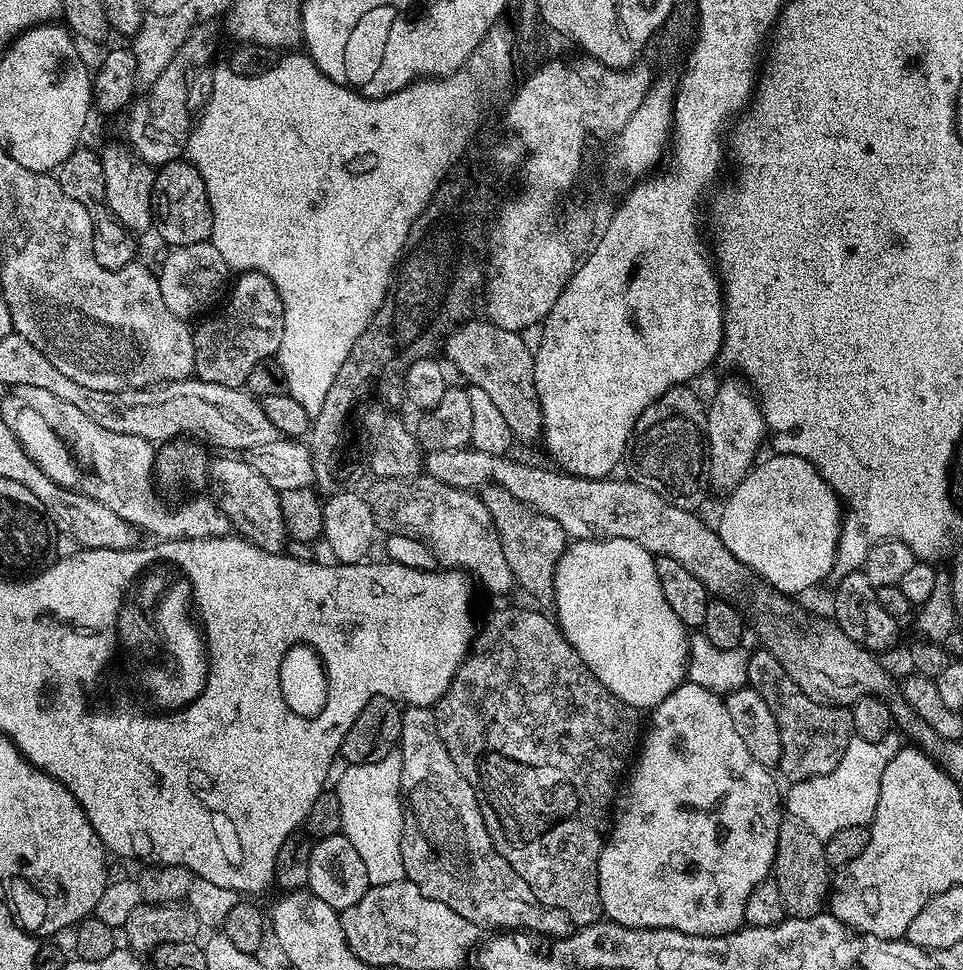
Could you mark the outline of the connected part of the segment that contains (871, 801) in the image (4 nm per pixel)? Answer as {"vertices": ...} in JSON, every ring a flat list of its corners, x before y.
{"vertices":[[896,730,886,734,886,738,878,738,878,742,866,742,866,738,853,735,852,741,846,746,846,754,842,754,842,762,838,762,830,774,798,780,789,787,792,789,786,792,787,815,810,829,820,841,828,840,843,828,871,825,872,816,880,804,878,790,882,770,886,770,890,758,894,758,901,747,902,736]]}

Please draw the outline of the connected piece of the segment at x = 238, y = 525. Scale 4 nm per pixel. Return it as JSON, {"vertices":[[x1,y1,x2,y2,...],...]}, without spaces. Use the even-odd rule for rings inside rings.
{"vertices":[[232,454,221,455,221,460,213,459,210,464,210,481,217,506,231,522,233,529,243,539,249,540,267,552,283,553,286,548,288,531,282,522,280,493,269,482,266,482,258,470,250,466,244,458]]}

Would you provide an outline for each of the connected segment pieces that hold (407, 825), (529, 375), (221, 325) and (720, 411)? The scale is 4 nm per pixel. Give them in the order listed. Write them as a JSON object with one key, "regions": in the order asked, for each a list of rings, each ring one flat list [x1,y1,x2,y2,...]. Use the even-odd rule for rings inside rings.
{"regions":[[[405,707,400,713,402,718,402,734,398,745,398,755,402,762,402,774,400,775,400,794,404,805,404,829,402,830,402,842,400,843,400,853,402,854,402,866,407,879,414,882,414,886,418,886,418,890,422,890,422,894,426,894,426,898,434,898,438,902,443,902,445,906,450,906,450,910,454,910,454,914,460,914,462,918,466,918,470,922,479,924,481,929,496,928,494,930,523,930,525,932,539,932,545,938,559,938,561,936,570,936,574,931,572,920,565,912,557,908,548,908,534,894,534,890,530,890,530,886,526,886,526,882,517,872,510,866,510,862,506,862,506,858,502,858,502,854,498,854,498,850,494,846,494,842,488,833,486,822,482,818,482,810,478,798,474,794,474,786,470,786,470,782,466,782,466,778,462,778,460,771,454,766,454,758,450,758,450,754,446,750,446,746,442,742,442,738,438,734,438,722,436,714,432,708,409,708]],[[472,318,463,326,448,333,448,339,442,345,443,355,448,355,447,363,457,368,472,388,486,390,486,394,498,406,502,414,505,429,516,440,532,444,541,439,544,419,540,409,540,395,534,382,533,349,523,339,521,333,500,329,487,319]],[[244,270,231,285,224,309,217,316,209,315,209,320,201,319,192,333,194,342,195,379,214,382,214,386,230,386,244,388,250,378,250,370,258,366,258,362,273,359,280,351,282,330,284,329,284,307,282,298,261,272]],[[743,379,728,380,716,393,712,396,712,404,707,405,708,413,708,430,706,433,706,451,708,453,708,479,711,487,716,488,721,494,727,494,738,486,738,482,742,482,742,478,746,478,746,474,751,472,757,463,758,455,756,451,760,448,760,443,766,440,766,425,764,415,760,409,759,399,754,395,753,389,749,387]]]}

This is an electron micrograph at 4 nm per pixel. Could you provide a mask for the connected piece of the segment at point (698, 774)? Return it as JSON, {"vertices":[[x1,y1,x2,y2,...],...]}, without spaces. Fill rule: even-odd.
{"vertices":[[682,683,657,708,651,709,650,716,652,721,649,724,647,721,646,731,643,733,642,743,634,760,636,769,633,770,632,777,631,772,627,777,628,789,625,790,624,797,623,792,619,797,618,807,610,824,611,839,605,843,598,858,598,886,604,916,615,924,627,928,665,928,699,936,721,936,736,932,739,928,745,927,746,898,750,898,750,890,754,890,758,882,769,879,773,871,782,819,782,792,776,789,776,784,772,781,773,773,758,762,754,762,754,757,750,754,750,750,746,750,742,738,738,738,738,730,734,730,734,722,730,722,730,714,726,714,724,701,717,693,696,684]]}

